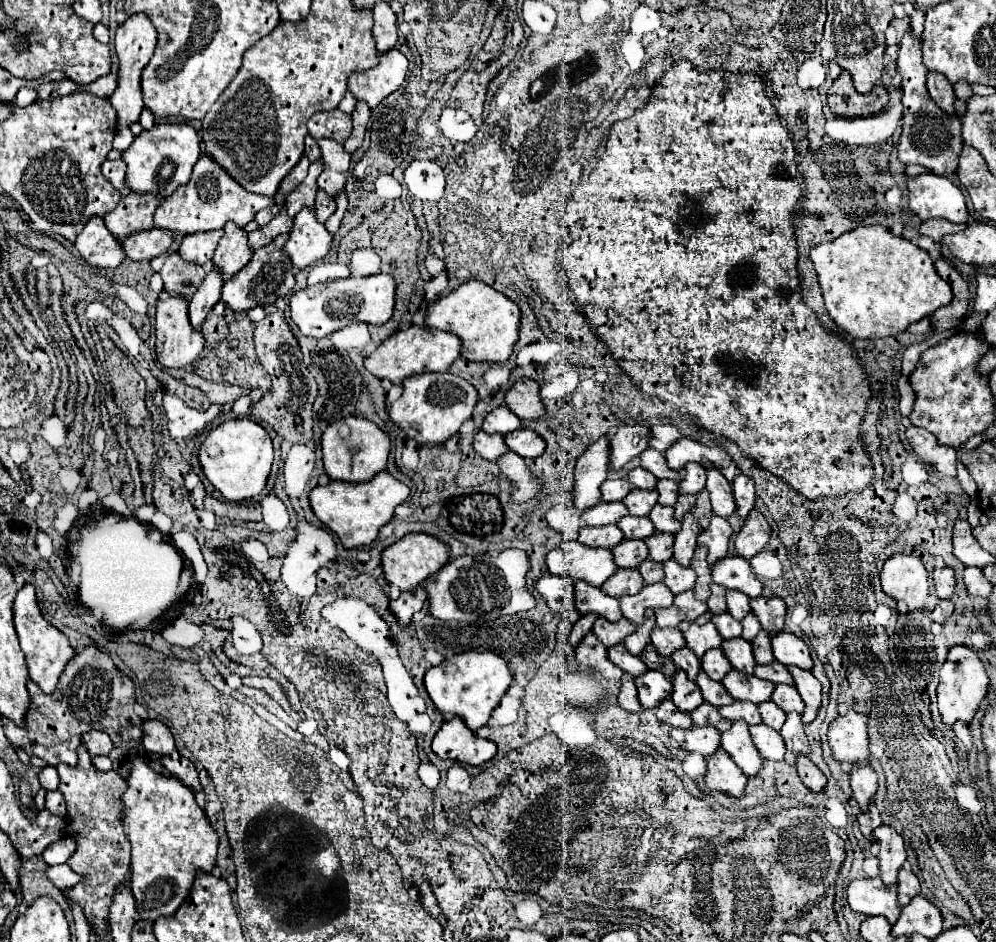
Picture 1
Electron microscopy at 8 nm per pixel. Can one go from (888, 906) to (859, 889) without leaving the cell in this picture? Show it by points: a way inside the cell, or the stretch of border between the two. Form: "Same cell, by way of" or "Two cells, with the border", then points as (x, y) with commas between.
Same cell, by way of (878, 897)

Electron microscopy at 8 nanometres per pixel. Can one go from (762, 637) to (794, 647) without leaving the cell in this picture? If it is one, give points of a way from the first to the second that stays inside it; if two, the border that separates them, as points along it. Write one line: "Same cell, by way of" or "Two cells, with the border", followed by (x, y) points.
Two cells, with the border (772, 635), (772, 651), (773, 656), (775, 657), (775, 661)

